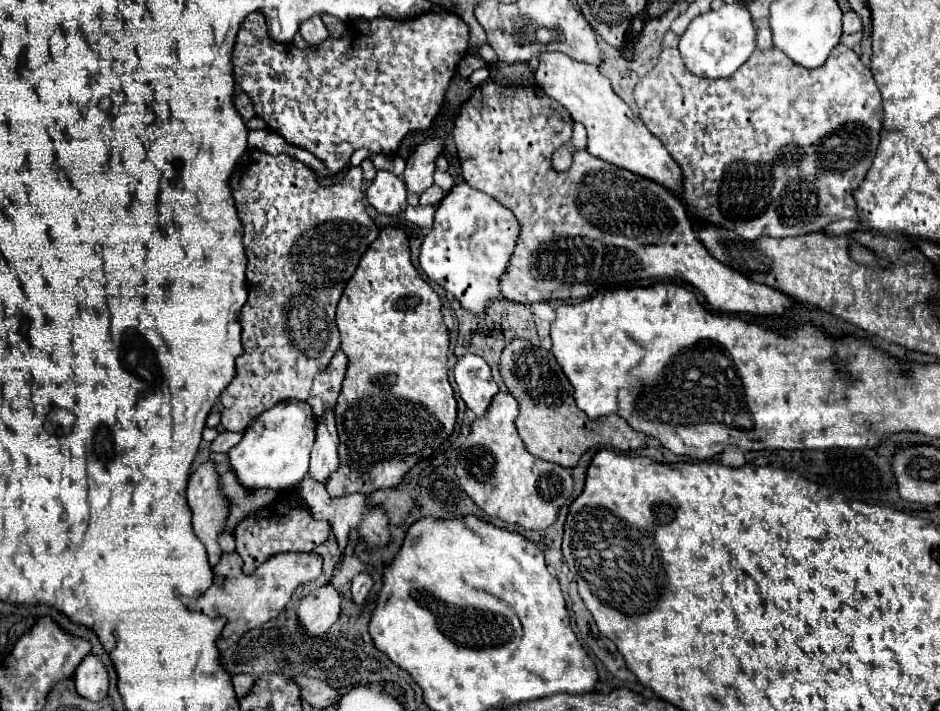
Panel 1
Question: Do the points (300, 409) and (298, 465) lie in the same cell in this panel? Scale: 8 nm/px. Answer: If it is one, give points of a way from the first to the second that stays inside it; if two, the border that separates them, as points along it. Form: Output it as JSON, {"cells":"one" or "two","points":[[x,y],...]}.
{"cells":"one","points":[[297,465]]}

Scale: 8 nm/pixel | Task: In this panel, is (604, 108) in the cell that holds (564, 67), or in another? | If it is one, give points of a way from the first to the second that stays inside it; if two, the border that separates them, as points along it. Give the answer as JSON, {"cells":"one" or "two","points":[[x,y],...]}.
{"cells":"one","points":[[580,89]]}

